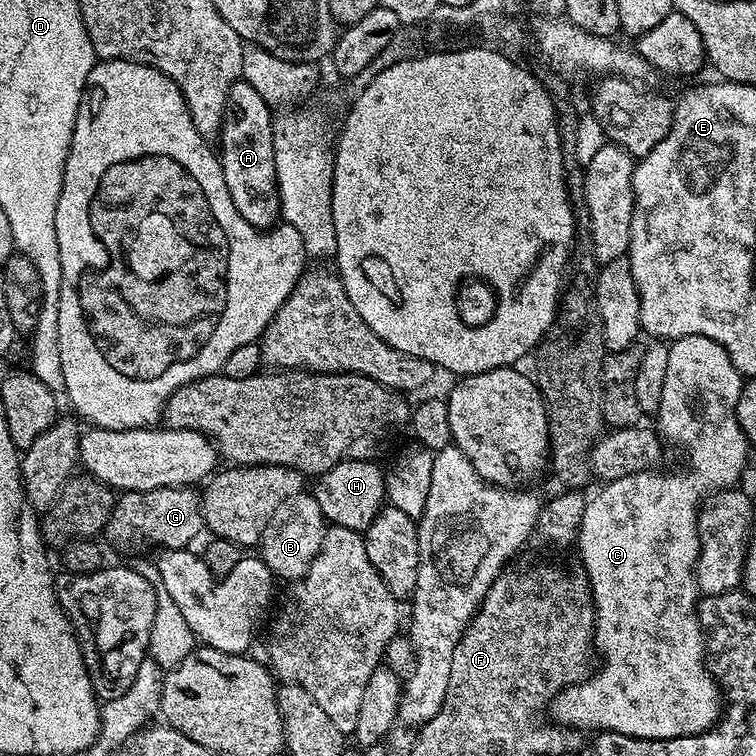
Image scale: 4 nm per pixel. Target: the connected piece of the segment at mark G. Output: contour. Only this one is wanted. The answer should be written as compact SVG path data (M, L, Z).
M195 487L155 488L149 492L126 492L115 501L108 518L106 536L120 548L131 544L157 544L160 550L184 550L199 532L205 531L200 509L201 493Z

